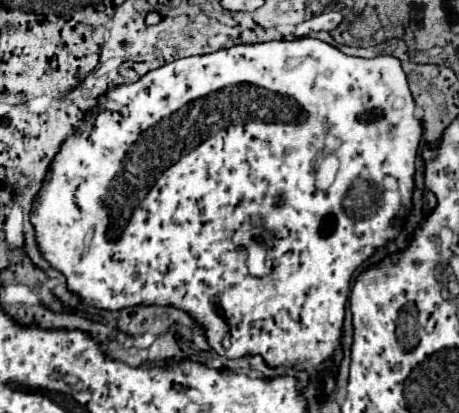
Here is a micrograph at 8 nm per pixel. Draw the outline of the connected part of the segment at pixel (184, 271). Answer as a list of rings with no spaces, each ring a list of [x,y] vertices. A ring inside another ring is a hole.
[[[300,37],[300,39],[294,39],[294,41],[268,41],[268,43],[254,43],[254,45],[234,45],[234,47],[230,47],[230,49],[220,49],[220,51],[214,51],[214,53],[208,53],[208,54],[205,54],[205,55],[198,55],[198,57],[184,57],[184,59],[176,59],[176,61],[172,61],[172,63],[168,63],[168,65],[164,65],[164,67],[158,67],[158,69],[154,69],[154,71],[148,71],[148,73],[146,73],[146,75],[144,75],[144,77],[140,77],[140,79],[138,79],[138,81],[134,81],[134,83],[124,83],[124,85],[116,85],[116,87],[114,87],[114,89],[112,89],[112,91],[110,91],[110,93],[108,93],[108,97],[110,97],[110,95],[112,95],[112,103],[110,103],[110,105],[108,105],[108,109],[104,109],[104,111],[100,111],[100,113],[98,113],[98,115],[96,115],[96,117],[94,117],[94,115],[86,115],[86,117],[84,117],[84,123],[82,123],[82,125],[80,125],[80,127],[78,127],[78,129],[76,129],[76,131],[74,131],[74,133],[72,133],[72,135],[70,135],[70,137],[68,137],[68,139],[66,139],[66,141],[64,141],[64,143],[62,143],[62,145],[60,145],[60,151],[58,151],[58,155],[56,155],[56,159],[54,159],[54,163],[52,163],[52,171],[50,171],[50,175],[48,175],[48,181],[46,181],[46,183],[44,183],[44,187],[42,187],[42,189],[40,189],[40,193],[38,193],[38,197],[34,197],[34,203],[32,203],[32,213],[30,213],[30,223],[32,223],[32,225],[34,225],[34,237],[36,237],[36,245],[38,245],[38,251],[40,251],[40,255],[42,255],[42,257],[44,257],[44,259],[46,259],[46,261],[48,261],[48,263],[50,263],[50,267],[52,267],[52,269],[56,269],[56,271],[60,271],[60,273],[62,273],[62,275],[64,275],[64,277],[66,277],[66,285],[68,285],[68,291],[70,291],[70,293],[74,293],[74,295],[76,295],[76,297],[78,297],[78,299],[80,299],[80,301],[82,301],[82,303],[84,303],[84,305],[92,305],[92,307],[98,307],[98,309],[106,309],[106,311],[118,311],[118,309],[126,309],[126,307],[136,307],[136,305],[164,305],[164,307],[166,307],[166,305],[172,305],[172,307],[176,307],[176,309],[182,309],[182,311],[186,311],[186,313],[188,313],[188,315],[190,315],[190,317],[192,317],[192,319],[194,319],[194,321],[196,321],[196,325],[198,325],[198,327],[202,327],[202,329],[204,329],[204,335],[206,335],[206,339],[208,339],[208,345],[210,345],[210,347],[212,347],[212,349],[214,349],[214,351],[216,351],[216,353],[218,353],[218,355],[220,355],[220,357],[226,357],[226,359],[238,359],[238,357],[244,357],[244,355],[260,355],[260,357],[262,357],[262,359],[264,359],[264,361],[266,361],[266,365],[268,365],[268,367],[272,367],[272,369],[274,369],[274,367],[282,367],[282,365],[288,365],[288,367],[292,367],[292,369],[296,369],[296,371],[306,371],[306,373],[308,373],[308,379],[310,379],[310,383],[312,383],[312,385],[314,385],[314,387],[316,387],[316,389],[320,389],[320,381],[318,381],[318,377],[320,377],[320,373],[318,373],[318,371],[316,371],[316,369],[322,369],[322,373],[328,373],[328,375],[332,375],[332,377],[334,377],[334,379],[336,379],[336,377],[338,377],[338,367],[340,367],[340,361],[342,361],[342,355],[344,355],[344,353],[342,353],[342,335],[344,335],[344,329],[342,329],[342,327],[344,327],[344,309],[346,309],[346,301],[348,301],[348,295],[350,295],[350,279],[352,279],[352,275],[354,275],[354,271],[356,271],[356,269],[358,269],[358,267],[360,267],[360,265],[362,265],[362,263],[364,263],[364,261],[366,261],[366,259],[368,259],[368,257],[372,257],[372,255],[374,255],[374,253],[376,253],[376,251],[378,251],[378,249],[382,249],[382,247],[384,247],[384,245],[386,245],[386,243],[388,243],[388,241],[392,241],[392,239],[396,239],[396,235],[398,235],[398,233],[400,233],[400,229],[402,229],[402,221],[404,221],[404,215],[406,215],[406,209],[412,209],[412,189],[416,189],[416,183],[414,183],[414,173],[416,173],[416,155],[418,155],[418,149],[420,149],[420,143],[422,143],[422,135],[424,135],[424,127],[422,127],[422,121],[420,121],[420,119],[416,119],[416,115],[414,115],[414,107],[416,107],[416,103],[414,103],[414,99],[412,99],[412,93],[410,93],[410,89],[408,89],[408,83],[406,83],[406,73],[404,73],[404,71],[402,71],[402,65],[400,65],[400,59],[396,59],[396,57],[392,57],[392,55],[378,55],[378,57],[372,57],[372,59],[362,59],[362,57],[350,57],[350,55],[344,55],[344,53],[342,53],[342,51],[338,51],[338,49],[336,49],[336,47],[332,47],[332,45],[328,45],[328,43],[324,43],[324,41],[318,41],[318,39],[310,39],[310,37]],[[326,153],[334,153],[334,155],[336,155],[336,157],[338,157],[338,161],[340,161],[340,169],[338,169],[338,173],[336,173],[336,179],[334,179],[334,183],[332,183],[332,185],[330,185],[330,187],[328,187],[328,189],[326,189],[326,191],[322,191],[322,189],[316,189],[316,185],[314,185],[314,177],[316,177],[316,169],[318,169],[318,165],[320,165],[320,161],[322,161],[322,159],[324,159],[324,157],[326,157]],[[388,177],[394,177],[394,187],[392,187],[392,185],[390,185],[390,181],[388,181],[388,183],[386,183],[386,179],[388,179]],[[262,223],[264,223],[264,225],[268,225],[268,227],[270,227],[270,229],[272,229],[272,235],[274,235],[274,239],[272,239],[272,241],[270,241],[270,245],[268,245],[268,263],[270,263],[270,265],[272,265],[272,267],[274,267],[274,269],[276,269],[276,271],[274,271],[274,273],[272,273],[272,267],[268,267],[268,265],[266,265],[266,243],[267,243],[267,241],[269,241],[269,240],[270,240],[270,239],[271,239],[271,238],[272,238],[272,237],[271,237],[271,236],[270,236],[270,234],[269,234],[269,233],[268,233],[268,230],[267,230],[267,228],[265,228],[265,227],[264,227],[264,226],[263,226],[263,225],[262,225]]]

